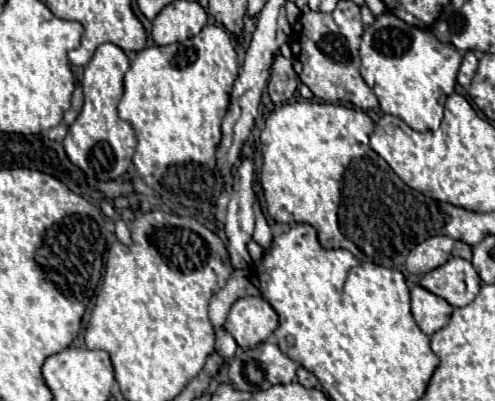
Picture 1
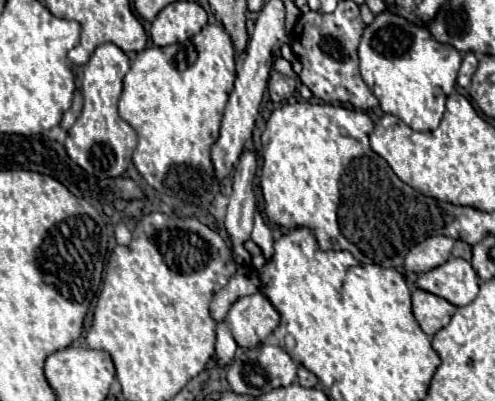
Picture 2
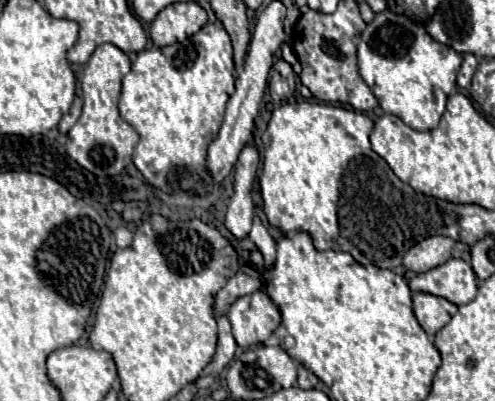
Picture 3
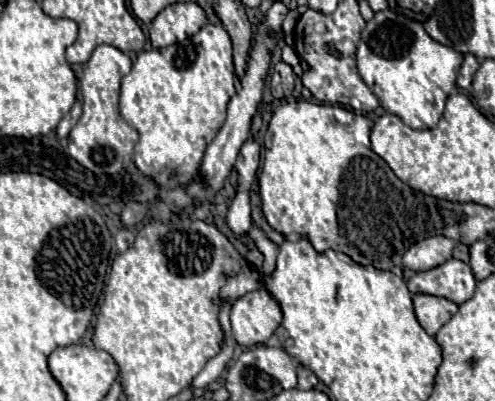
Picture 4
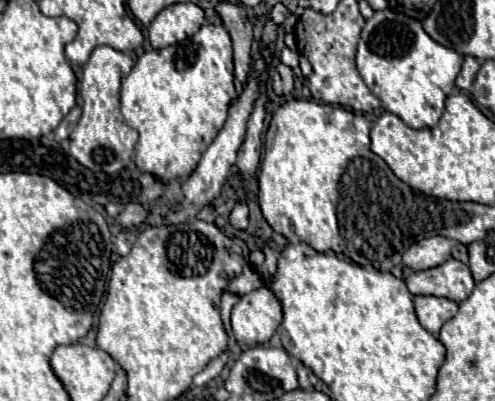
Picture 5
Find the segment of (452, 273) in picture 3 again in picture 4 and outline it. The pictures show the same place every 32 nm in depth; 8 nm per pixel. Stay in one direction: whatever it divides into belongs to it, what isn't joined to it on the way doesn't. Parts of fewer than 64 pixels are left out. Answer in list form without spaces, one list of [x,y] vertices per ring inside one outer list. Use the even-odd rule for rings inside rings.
[[[450,258],[442,266],[414,274],[408,280],[408,288],[412,294],[422,292],[422,294],[442,296],[446,300],[462,304],[474,296],[476,278],[466,262]]]

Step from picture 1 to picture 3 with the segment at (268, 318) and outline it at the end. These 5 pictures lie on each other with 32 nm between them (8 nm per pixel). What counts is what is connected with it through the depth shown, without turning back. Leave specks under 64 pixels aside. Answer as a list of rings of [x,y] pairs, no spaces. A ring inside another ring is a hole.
[[[264,290],[238,298],[230,310],[228,320],[238,346],[250,348],[262,344],[280,324],[280,312]]]

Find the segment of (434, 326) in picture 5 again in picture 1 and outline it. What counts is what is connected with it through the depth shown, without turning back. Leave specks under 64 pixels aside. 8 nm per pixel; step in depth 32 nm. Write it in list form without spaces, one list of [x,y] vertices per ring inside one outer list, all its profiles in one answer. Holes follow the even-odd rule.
[[[414,286],[410,292],[412,300],[412,316],[420,330],[432,336],[436,330],[444,328],[454,312],[454,308],[440,296],[428,292],[422,286]]]

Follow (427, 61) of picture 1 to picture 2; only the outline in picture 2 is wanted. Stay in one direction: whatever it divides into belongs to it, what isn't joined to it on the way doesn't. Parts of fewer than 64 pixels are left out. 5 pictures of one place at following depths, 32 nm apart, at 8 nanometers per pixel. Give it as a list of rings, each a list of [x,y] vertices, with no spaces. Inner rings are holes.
[[[386,10],[378,14],[370,26],[366,26],[358,56],[360,74],[386,114],[398,116],[418,132],[438,128],[446,98],[456,88],[456,76],[462,62],[462,54],[456,52],[456,48],[440,44],[428,28],[414,26]]]

